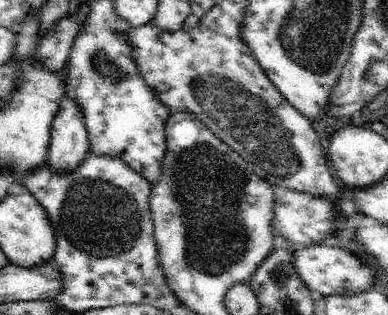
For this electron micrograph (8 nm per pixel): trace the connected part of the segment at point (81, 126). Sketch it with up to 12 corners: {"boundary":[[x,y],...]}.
{"boundary":[[64,96],[47,162],[75,170],[90,151],[82,110]]}

